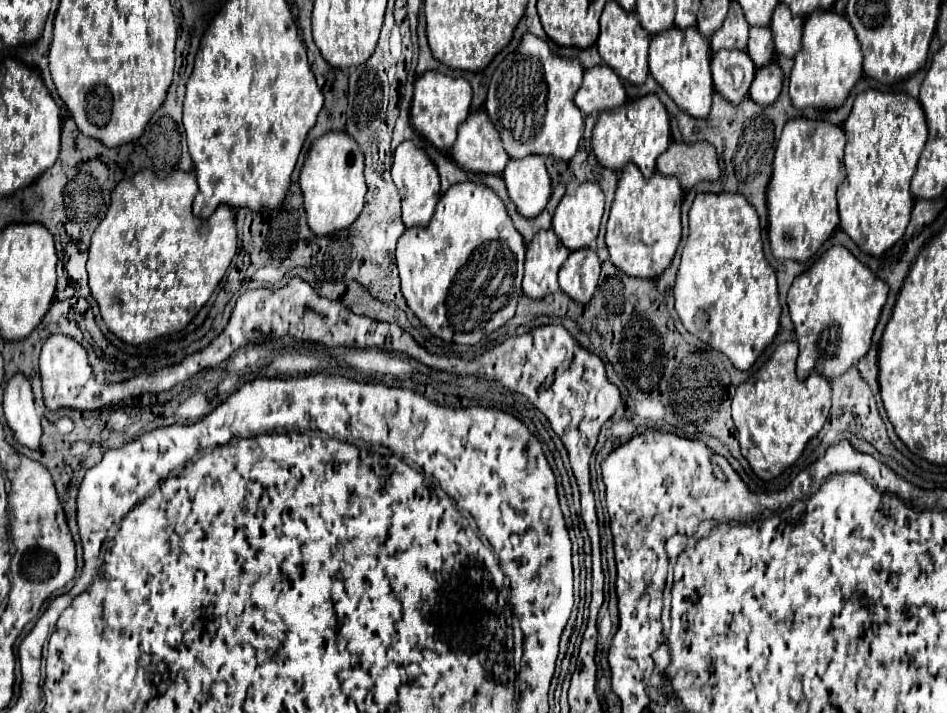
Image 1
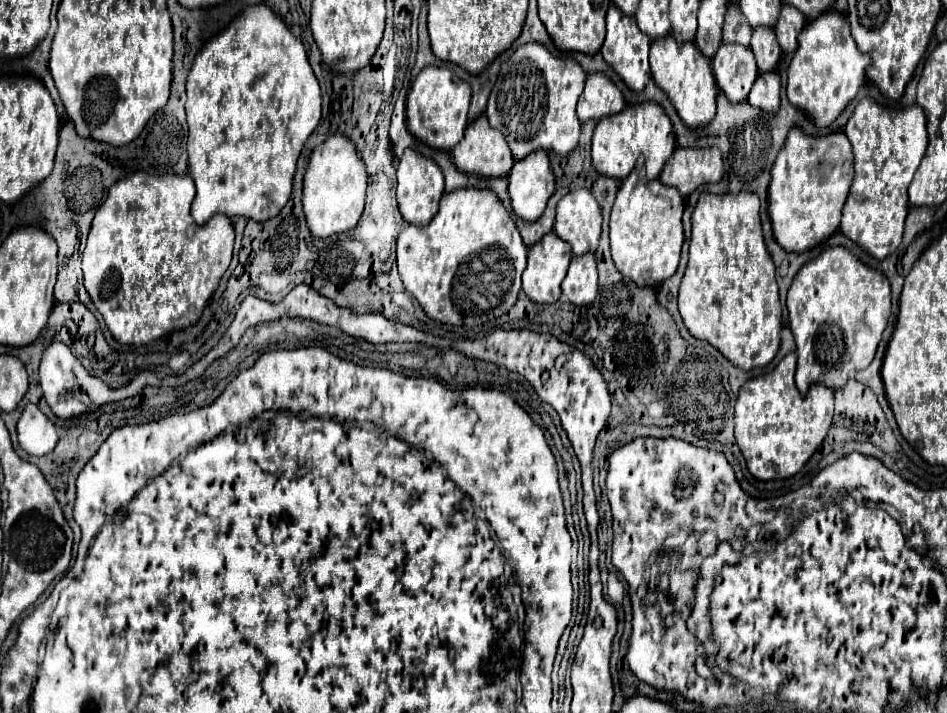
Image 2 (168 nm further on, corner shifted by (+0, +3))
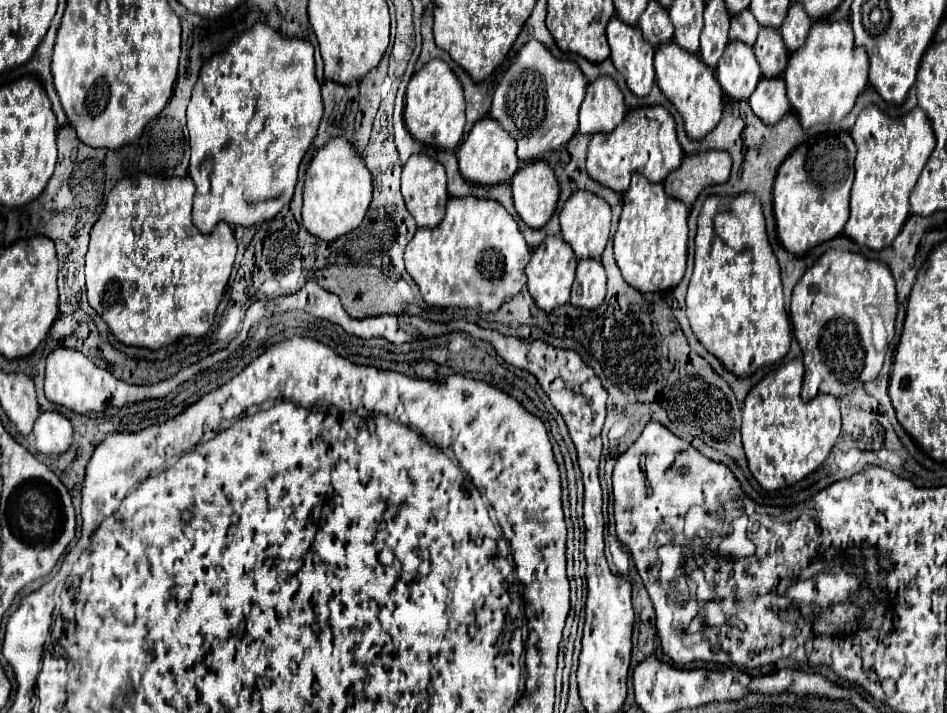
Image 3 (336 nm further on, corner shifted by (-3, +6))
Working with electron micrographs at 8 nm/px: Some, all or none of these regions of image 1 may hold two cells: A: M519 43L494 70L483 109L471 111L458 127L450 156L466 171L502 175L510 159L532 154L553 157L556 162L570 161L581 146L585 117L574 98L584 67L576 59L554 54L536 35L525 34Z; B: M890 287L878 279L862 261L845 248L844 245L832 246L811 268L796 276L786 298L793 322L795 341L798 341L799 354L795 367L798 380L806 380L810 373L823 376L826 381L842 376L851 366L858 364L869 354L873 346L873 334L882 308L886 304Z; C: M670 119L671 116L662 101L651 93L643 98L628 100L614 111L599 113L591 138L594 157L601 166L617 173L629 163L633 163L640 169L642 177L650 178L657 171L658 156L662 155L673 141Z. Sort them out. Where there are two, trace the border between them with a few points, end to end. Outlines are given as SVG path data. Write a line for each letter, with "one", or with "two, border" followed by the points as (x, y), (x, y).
A: two, border (484, 109), (486, 116), (499, 135), (503, 147), (510, 158)
B: one
C: one

